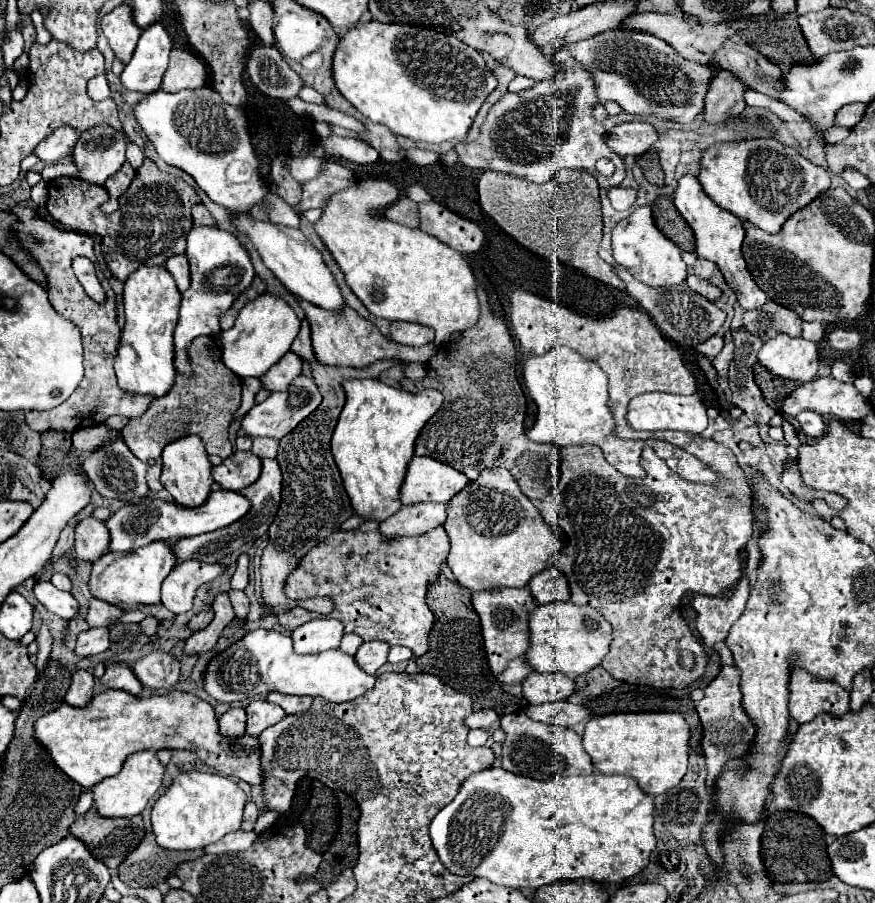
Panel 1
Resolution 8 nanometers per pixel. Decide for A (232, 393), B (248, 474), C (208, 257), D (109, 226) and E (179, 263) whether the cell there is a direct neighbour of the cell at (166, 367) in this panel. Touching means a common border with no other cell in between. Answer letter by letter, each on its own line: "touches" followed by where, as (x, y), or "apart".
A: touches (170, 388)
B: apart
C: touches (173, 332)
D: touches (141, 267)
E: touches (172, 277)

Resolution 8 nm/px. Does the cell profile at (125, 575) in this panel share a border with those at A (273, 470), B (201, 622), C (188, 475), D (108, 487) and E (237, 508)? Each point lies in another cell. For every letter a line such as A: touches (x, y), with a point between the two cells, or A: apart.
A: touches (172, 555)
B: apart
C: apart
D: apart
E: touches (138, 548)

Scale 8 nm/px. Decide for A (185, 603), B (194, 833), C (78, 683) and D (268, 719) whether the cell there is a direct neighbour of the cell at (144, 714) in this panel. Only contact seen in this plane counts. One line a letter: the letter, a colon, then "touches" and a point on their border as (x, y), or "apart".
A: apart
B: touches (224, 775)
C: touches (77, 706)
D: touches (251, 735)

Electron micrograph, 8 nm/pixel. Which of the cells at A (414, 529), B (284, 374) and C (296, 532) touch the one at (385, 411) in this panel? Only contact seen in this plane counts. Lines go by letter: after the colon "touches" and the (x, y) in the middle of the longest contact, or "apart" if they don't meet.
A: touches (390, 516)
B: apart
C: touches (332, 434)

